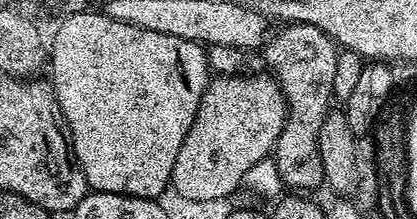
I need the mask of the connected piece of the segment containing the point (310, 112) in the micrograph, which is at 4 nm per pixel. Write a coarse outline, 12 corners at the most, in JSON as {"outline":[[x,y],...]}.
{"outline":[[285,23],[264,42],[285,98],[275,160],[284,184],[325,180],[317,132],[339,45]]}

